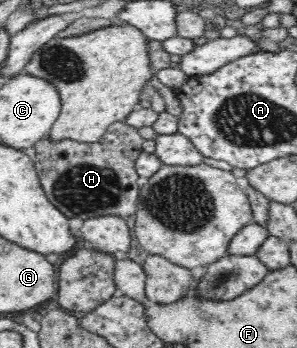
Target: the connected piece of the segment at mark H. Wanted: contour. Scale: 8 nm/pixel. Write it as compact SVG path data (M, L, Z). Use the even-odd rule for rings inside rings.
M125 121L112 123L105 134L97 142L78 142L70 138L62 141L51 141L49 134L34 143L35 168L39 182L46 197L54 207L58 208L66 217L78 217L82 221L92 216L118 215L128 219L136 213L139 201L138 172L135 161L142 149L145 139L140 136L138 128Z

